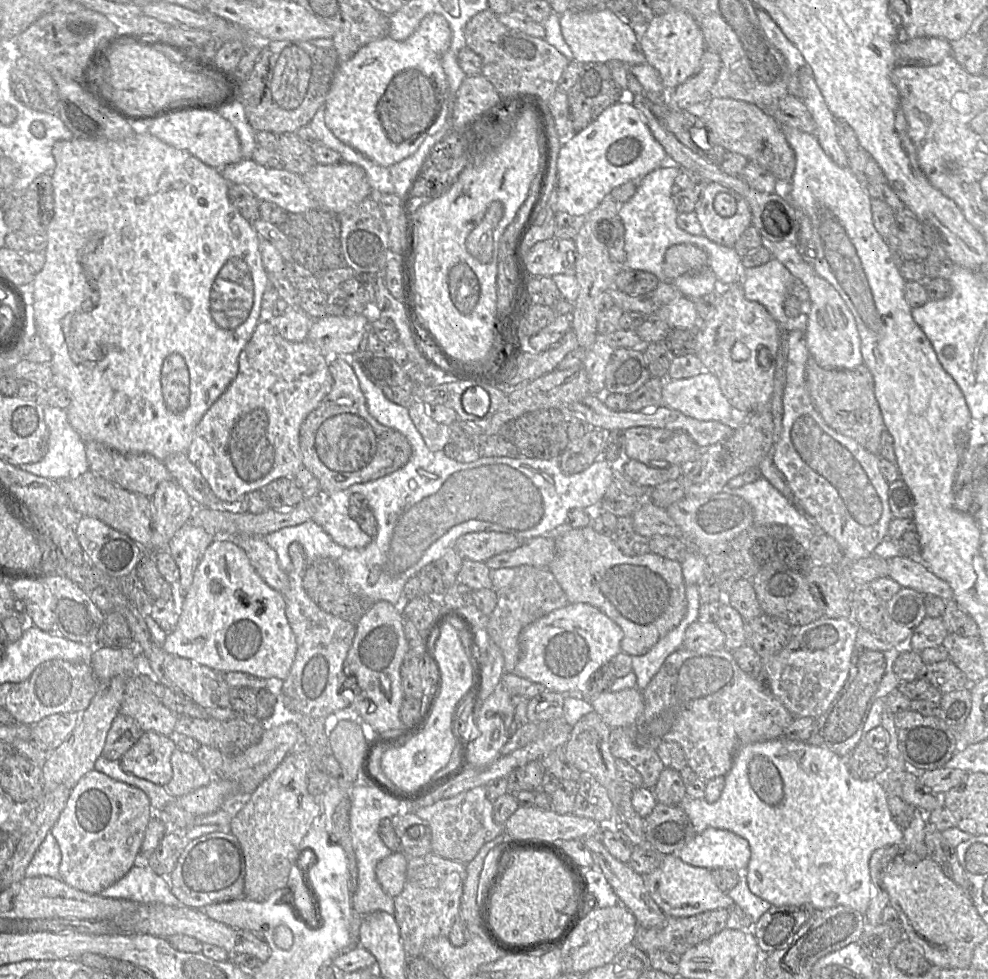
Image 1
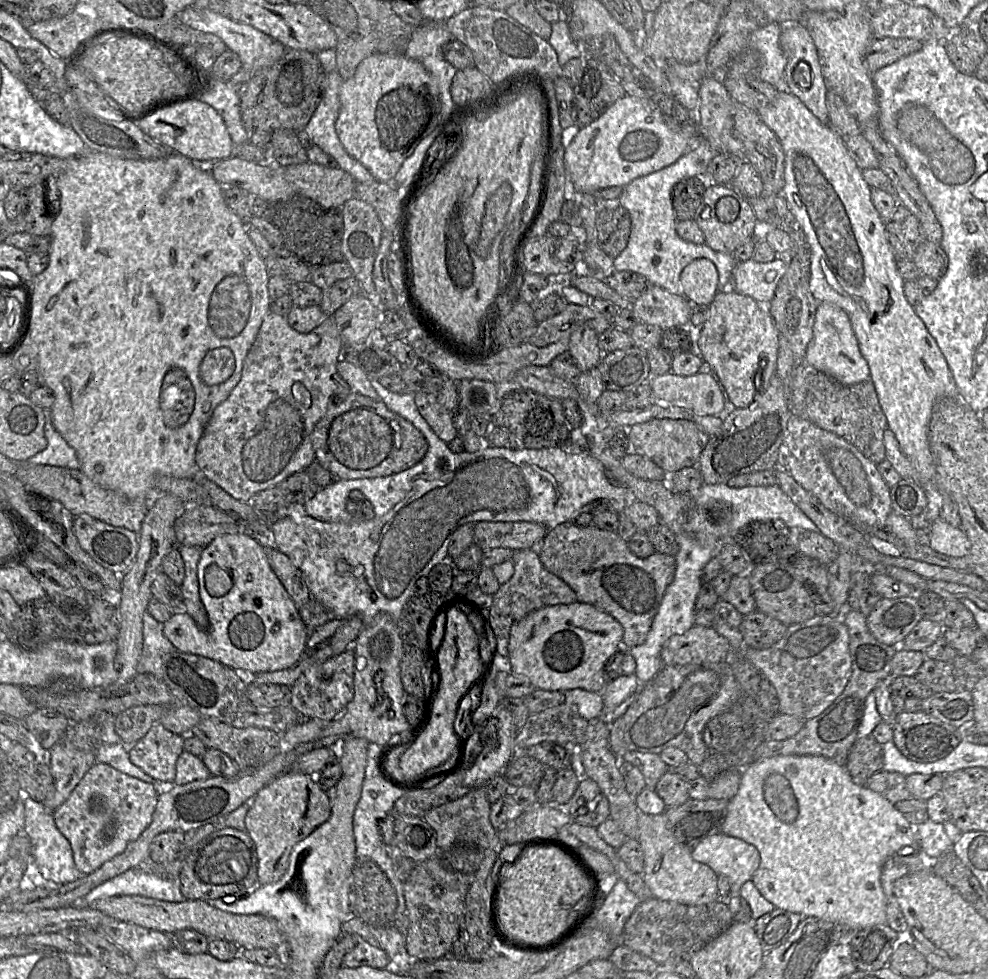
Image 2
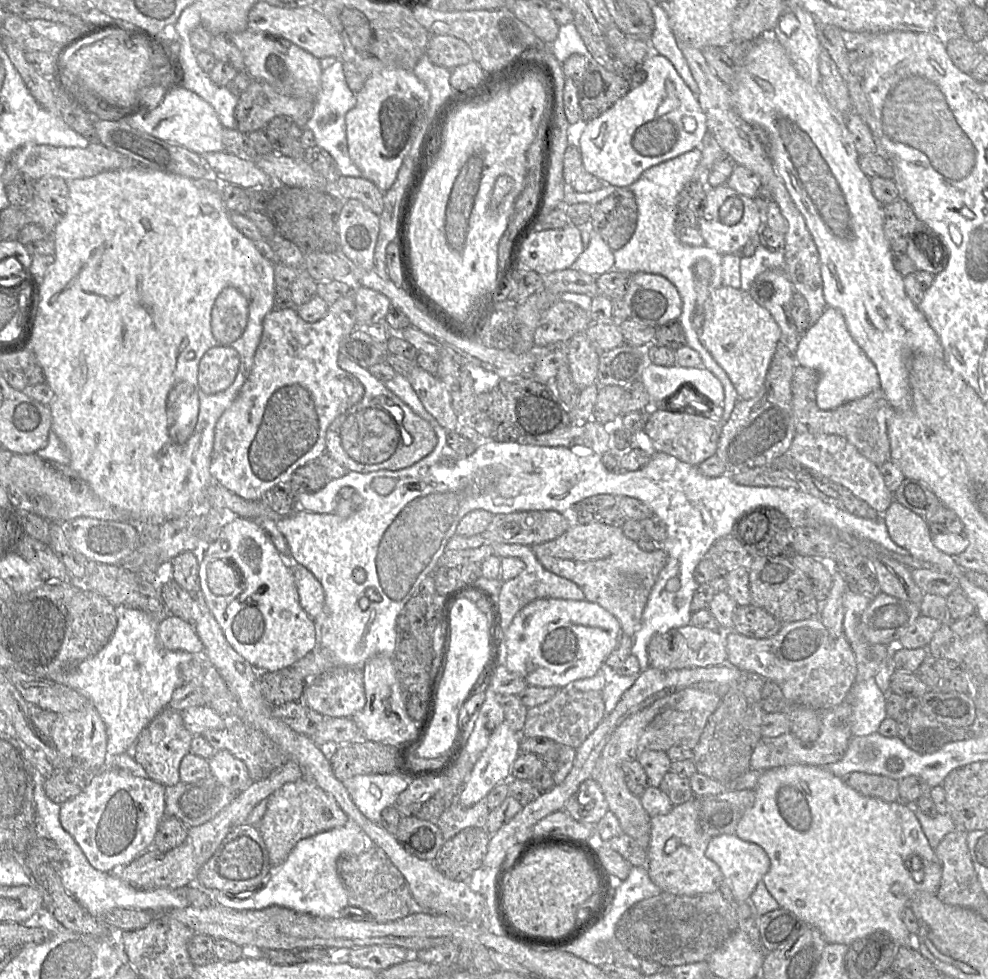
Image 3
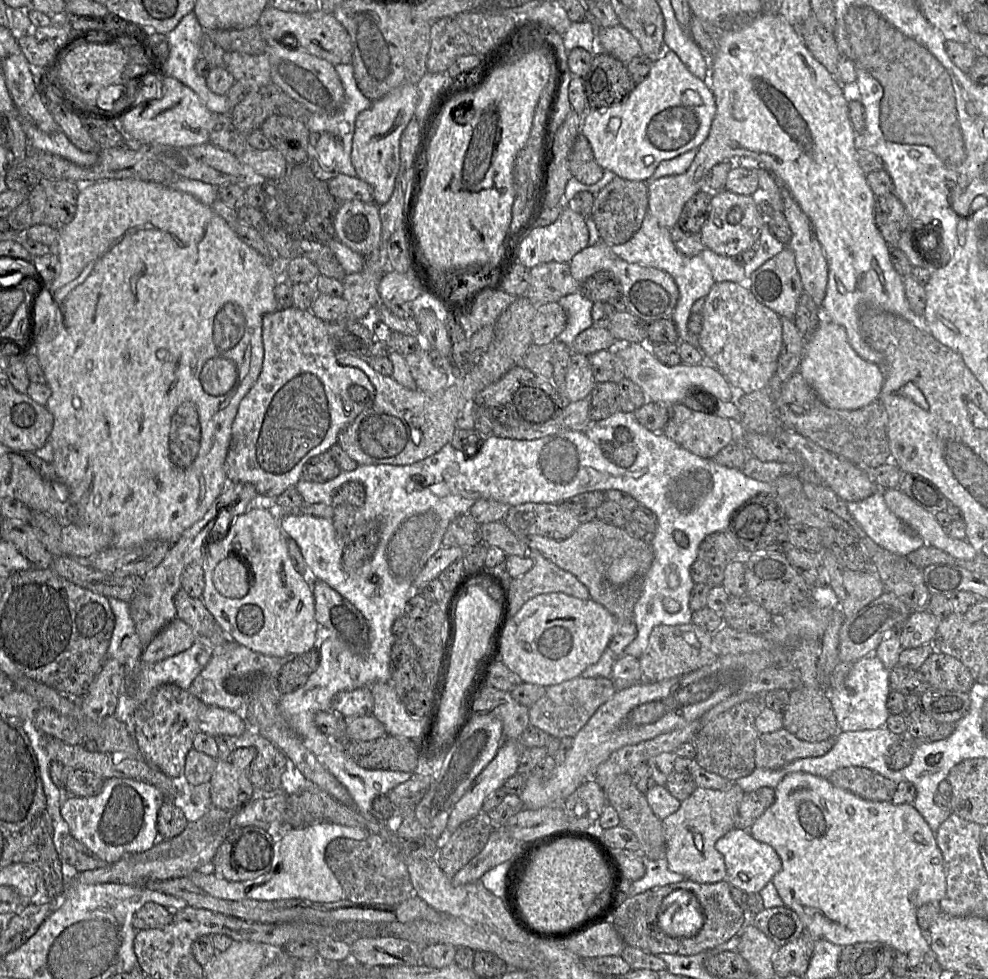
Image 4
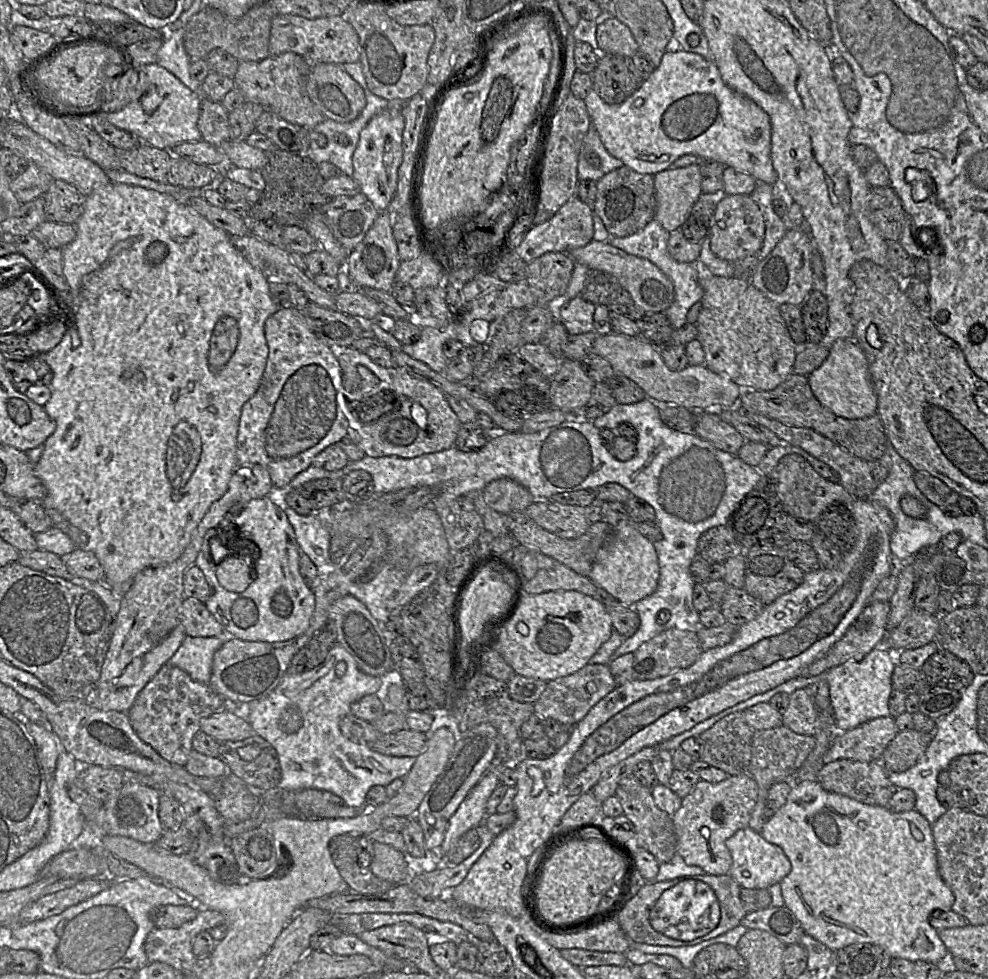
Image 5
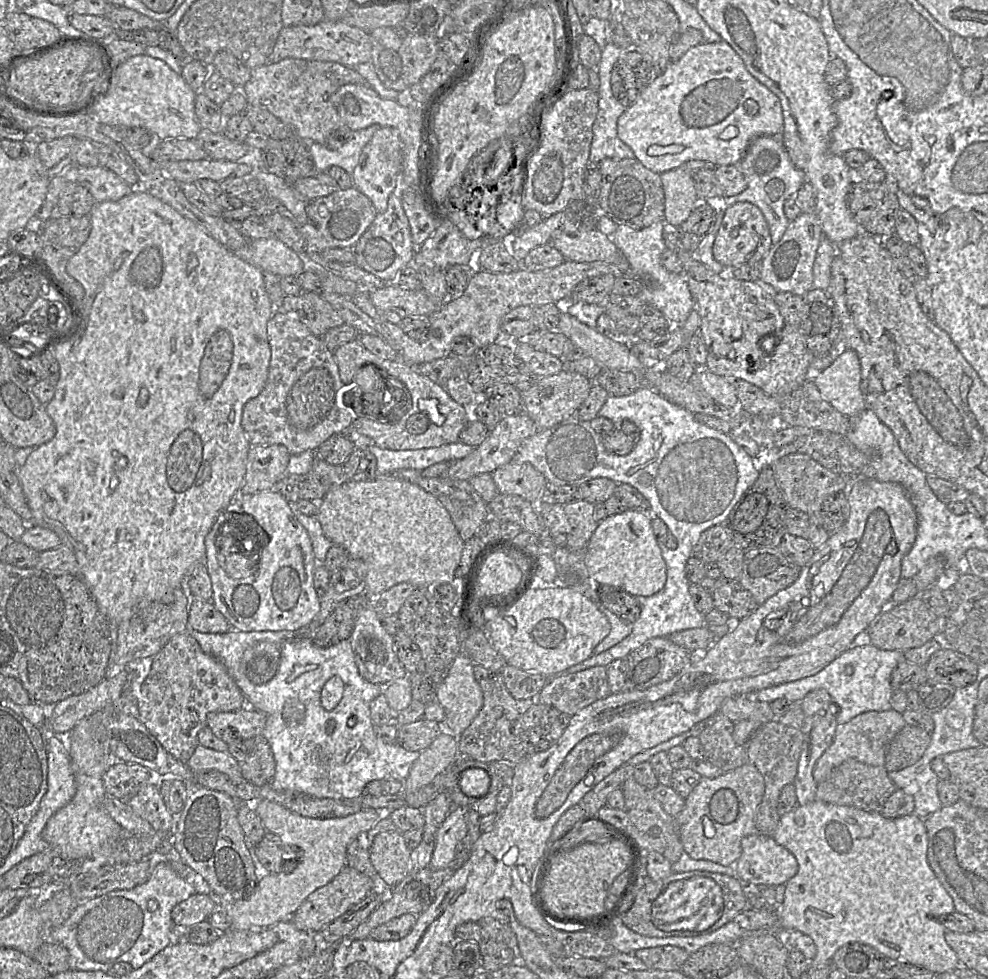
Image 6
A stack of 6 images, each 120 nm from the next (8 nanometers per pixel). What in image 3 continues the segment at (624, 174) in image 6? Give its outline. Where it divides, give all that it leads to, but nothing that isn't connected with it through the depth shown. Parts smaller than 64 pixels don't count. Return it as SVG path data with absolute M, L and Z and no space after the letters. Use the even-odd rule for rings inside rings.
M617 187L615 192L593 205L590 222L612 252L630 242L638 222L638 207L632 191L628 187Z

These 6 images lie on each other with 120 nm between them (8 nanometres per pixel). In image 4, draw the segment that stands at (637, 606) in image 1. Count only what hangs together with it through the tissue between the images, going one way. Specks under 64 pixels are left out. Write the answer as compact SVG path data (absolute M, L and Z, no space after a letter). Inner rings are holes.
M598 519L581 523L574 533L564 540L540 535L516 537L559 568L573 574L588 589L590 599L607 609L615 620L633 620L634 606L640 596L644 577L654 560L651 545L644 542L643 538L633 538L623 527L615 527ZM622 557L636 559L638 571L630 581L613 584L608 580L606 572L614 560Z

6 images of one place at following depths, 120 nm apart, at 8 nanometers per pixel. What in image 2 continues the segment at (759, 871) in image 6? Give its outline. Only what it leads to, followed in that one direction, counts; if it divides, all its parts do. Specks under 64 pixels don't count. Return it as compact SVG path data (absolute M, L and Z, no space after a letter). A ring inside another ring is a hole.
M722 833L710 836L696 845L691 851L692 858L709 866L717 875L728 877L730 883L730 896L727 900L728 908L735 916L741 907L740 890L742 885L752 879L753 874L760 865L760 853L752 844Z

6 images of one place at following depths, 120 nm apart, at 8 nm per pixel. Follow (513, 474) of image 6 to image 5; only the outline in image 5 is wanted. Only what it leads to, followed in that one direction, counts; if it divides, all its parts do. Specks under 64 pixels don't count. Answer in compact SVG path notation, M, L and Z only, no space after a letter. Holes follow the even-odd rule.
M509 478L491 481L482 493L486 504L503 515L524 512L534 501L533 496L524 486Z

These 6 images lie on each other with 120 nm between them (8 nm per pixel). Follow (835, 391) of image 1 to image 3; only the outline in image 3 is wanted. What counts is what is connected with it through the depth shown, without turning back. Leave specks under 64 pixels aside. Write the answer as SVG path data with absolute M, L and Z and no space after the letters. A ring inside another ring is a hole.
M797 365L792 378L792 408L796 432L833 434L846 438L865 458L881 466L891 458L887 433L887 419L891 407L880 389L866 396L847 402L832 410L822 410L816 402L818 373L808 367Z

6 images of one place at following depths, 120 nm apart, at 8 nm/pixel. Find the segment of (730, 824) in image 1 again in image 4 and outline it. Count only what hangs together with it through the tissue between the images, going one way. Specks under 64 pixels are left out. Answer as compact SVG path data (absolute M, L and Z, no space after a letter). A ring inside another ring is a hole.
M794 772L786 775L775 788L774 803L755 821L748 830L757 841L770 845L782 861L781 870L773 877L772 883L784 902L784 906L797 913L805 931L814 939L822 939L845 947L858 942L882 942L896 952L925 954L930 952L928 931L922 932L917 922L917 910L927 903L938 904L946 895L946 877L943 856L933 833L912 804L895 805L890 802L874 802L832 785L827 779L808 773Z

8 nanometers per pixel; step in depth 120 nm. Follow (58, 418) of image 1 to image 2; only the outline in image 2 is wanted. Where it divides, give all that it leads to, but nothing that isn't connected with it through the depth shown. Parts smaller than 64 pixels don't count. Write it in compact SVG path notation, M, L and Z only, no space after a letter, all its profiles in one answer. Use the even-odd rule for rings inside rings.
M51 409L46 410L45 436L47 439L47 447L43 451L37 453L35 456L29 458L25 463L19 463L19 464L51 465L51 466L59 466L59 467L64 467L64 468L69 468L69 469L79 469L80 463L79 463L75 450L67 443L67 441L61 436L61 434L56 430L56 428L53 425L53 422L51 419Z

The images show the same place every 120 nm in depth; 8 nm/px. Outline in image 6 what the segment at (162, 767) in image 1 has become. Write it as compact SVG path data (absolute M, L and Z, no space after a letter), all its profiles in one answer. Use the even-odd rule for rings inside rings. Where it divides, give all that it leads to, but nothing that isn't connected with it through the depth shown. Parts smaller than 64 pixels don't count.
M188 628L187 631L172 637L153 657L150 672L136 699L136 716L169 754L186 763L198 744L199 732L207 727L206 719L209 713L238 711L245 706L245 696L228 674L225 665L205 653Z

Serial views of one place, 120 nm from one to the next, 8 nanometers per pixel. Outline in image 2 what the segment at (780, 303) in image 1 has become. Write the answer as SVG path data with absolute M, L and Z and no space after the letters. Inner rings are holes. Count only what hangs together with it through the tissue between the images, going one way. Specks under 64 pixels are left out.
M778 255L767 263L752 258L739 261L734 269L735 291L761 304L769 304L787 270L787 263Z

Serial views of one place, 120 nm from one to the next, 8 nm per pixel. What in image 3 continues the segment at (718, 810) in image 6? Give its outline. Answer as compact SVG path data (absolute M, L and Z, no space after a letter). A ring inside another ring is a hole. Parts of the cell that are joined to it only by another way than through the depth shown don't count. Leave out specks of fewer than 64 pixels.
M693 797L684 804L674 806L665 815L651 818L651 837L647 848L647 869L652 882L662 892L675 895L695 896L717 891L724 880L719 866L706 857L705 851L712 837L702 831L699 825L699 798Z

